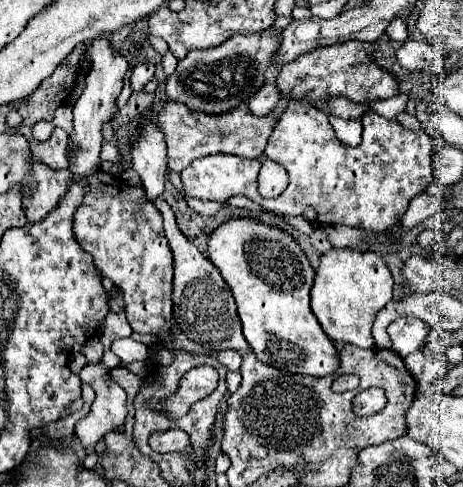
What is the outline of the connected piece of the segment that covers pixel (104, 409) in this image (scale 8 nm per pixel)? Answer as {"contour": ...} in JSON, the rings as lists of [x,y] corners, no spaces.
{"contour":[[[87,364],[79,372],[79,378],[83,382],[91,384],[95,394],[97,394],[97,398],[91,406],[91,412],[75,424],[75,436],[79,438],[83,448],[89,450],[89,452],[95,450],[95,446],[105,438],[105,434],[115,432],[117,428],[121,428],[125,424],[125,418],[127,418],[127,394],[125,394],[123,388],[119,388],[115,382],[111,382],[111,378],[107,378],[107,374],[109,374],[109,370],[103,364]]]}

